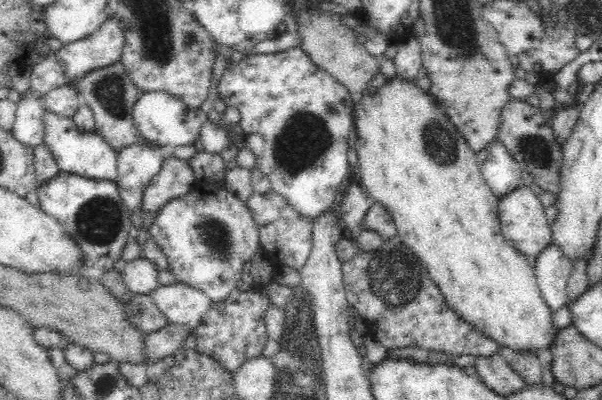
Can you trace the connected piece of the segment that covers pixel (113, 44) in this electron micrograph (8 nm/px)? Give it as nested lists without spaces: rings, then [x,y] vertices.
[[[110,16],[88,37],[64,44],[54,54],[64,62],[68,83],[87,71],[104,67],[120,60],[126,45],[124,20]]]

